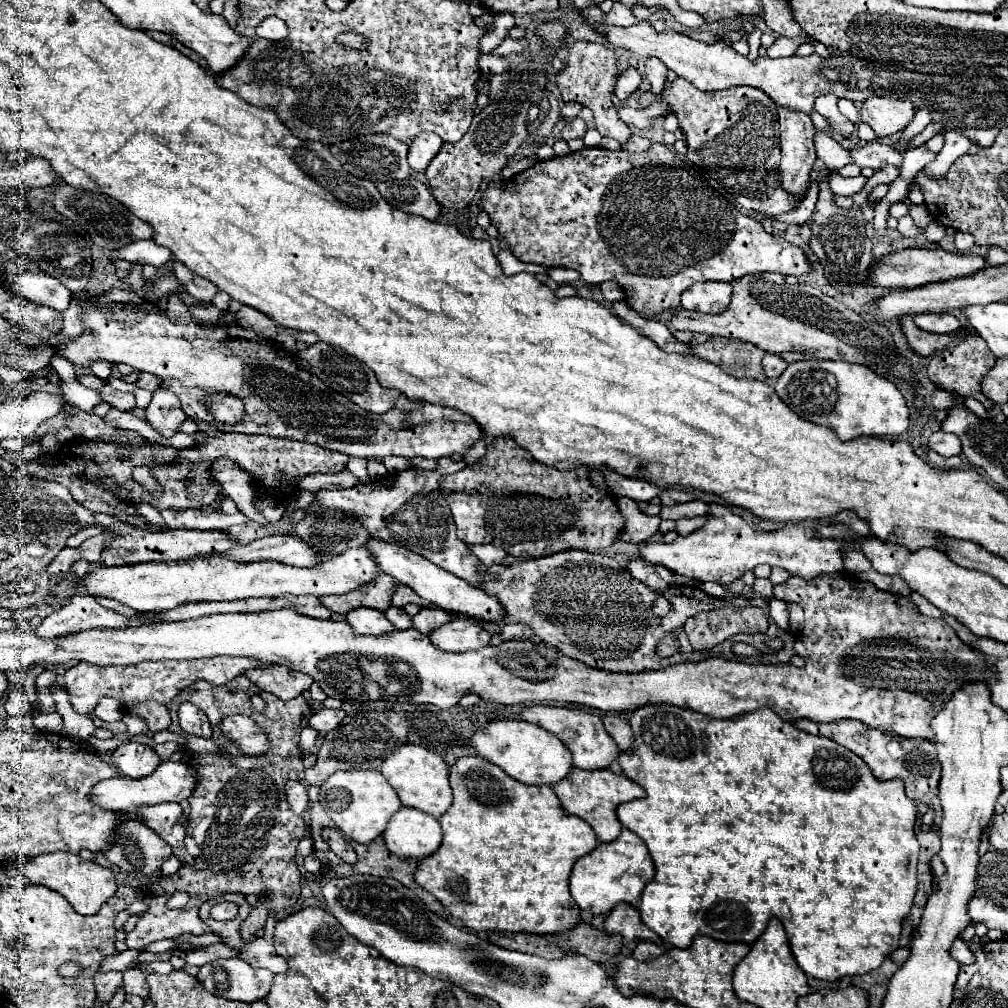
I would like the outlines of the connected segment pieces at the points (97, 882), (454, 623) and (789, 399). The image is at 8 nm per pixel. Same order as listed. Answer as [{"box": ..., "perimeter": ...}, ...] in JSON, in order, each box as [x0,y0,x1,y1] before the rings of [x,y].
[{"box":[24,851,118,915],"perimeter":[[[64,851],[46,853],[46,855],[40,855],[36,859],[30,859],[30,863],[24,869],[24,875],[28,877],[30,883],[44,885],[44,887],[60,893],[62,897],[66,897],[66,901],[80,915],[94,915],[94,913],[98,913],[100,907],[110,897],[114,897],[116,889],[118,889],[112,869],[98,865],[96,861],[84,861],[80,855],[64,853]]]},{"box":[430,617,490,653],"perimeter":[[[458,617],[452,619],[450,623],[442,625],[430,635],[430,641],[448,653],[464,653],[464,651],[476,651],[482,647],[488,647],[490,643],[490,633],[480,629],[472,619],[468,617]]]},{"box":[774,359,910,441],"perimeter":[[[818,359],[790,363],[784,375],[778,377],[774,389],[798,417],[832,429],[842,441],[860,435],[894,437],[904,433],[910,423],[910,411],[900,389],[864,365]]]}]

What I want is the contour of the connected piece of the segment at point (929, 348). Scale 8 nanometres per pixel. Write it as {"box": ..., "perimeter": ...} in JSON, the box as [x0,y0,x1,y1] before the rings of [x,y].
{"box":[900,317,954,357],"perimeter":[[[904,317],[900,321],[900,327],[902,327],[902,333],[908,341],[908,345],[912,347],[914,353],[918,353],[920,357],[930,357],[932,353],[944,349],[954,337],[954,335],[934,335],[934,333],[928,333],[928,331],[922,331],[914,325],[912,317]]]}

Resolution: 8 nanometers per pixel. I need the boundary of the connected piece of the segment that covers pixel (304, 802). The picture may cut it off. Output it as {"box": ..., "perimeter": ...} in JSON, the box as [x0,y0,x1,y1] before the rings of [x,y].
{"box":[286,781,308,815],"perimeter":[[[288,781],[286,783],[286,797],[290,803],[290,809],[296,815],[302,815],[308,807],[308,795],[306,795],[306,787],[300,781]]]}

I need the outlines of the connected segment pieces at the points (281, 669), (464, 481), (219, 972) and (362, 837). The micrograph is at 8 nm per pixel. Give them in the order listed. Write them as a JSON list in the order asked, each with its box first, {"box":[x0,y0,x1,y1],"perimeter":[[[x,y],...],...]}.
[{"box":[244,663,312,699],"perimeter":[[[272,663],[268,667],[248,669],[244,675],[254,685],[258,685],[262,691],[268,691],[280,699],[292,699],[292,697],[308,691],[312,685],[312,677],[308,677],[304,673],[296,673],[278,663]]]},{"box":[440,437,626,559],"perimeter":[[[496,437],[492,445],[488,445],[486,457],[480,465],[466,467],[454,475],[444,477],[440,491],[452,509],[460,541],[466,545],[494,543],[508,555],[520,559],[536,559],[572,547],[586,551],[608,549],[618,541],[626,523],[616,505],[616,495],[608,489],[594,487],[586,465],[578,465],[568,471],[548,467],[536,461],[512,437]]]},{"box":[196,957,274,1003],"perimeter":[[[230,957],[202,965],[196,977],[212,995],[252,1003],[268,995],[274,973],[268,969],[254,969],[242,959]]]},{"box":[320,769,402,843],"perimeter":[[[370,769],[336,771],[320,787],[320,805],[326,809],[336,827],[356,843],[370,843],[372,839],[376,839],[384,831],[388,817],[392,817],[392,813],[402,807],[396,791],[390,787],[384,775]]]}]

